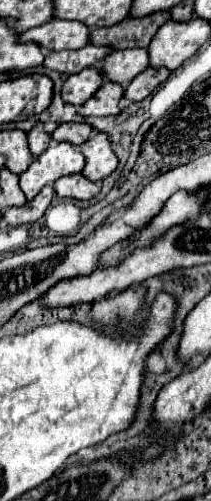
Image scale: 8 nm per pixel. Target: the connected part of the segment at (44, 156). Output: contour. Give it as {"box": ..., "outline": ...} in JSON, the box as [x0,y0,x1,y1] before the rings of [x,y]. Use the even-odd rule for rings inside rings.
{"box":[19,143,85,201],"outline":[[[53,143],[45,153],[41,153],[27,171],[19,175],[19,185],[31,201],[45,185],[55,183],[59,177],[81,173],[85,167],[85,157],[81,151],[69,143]]]}

